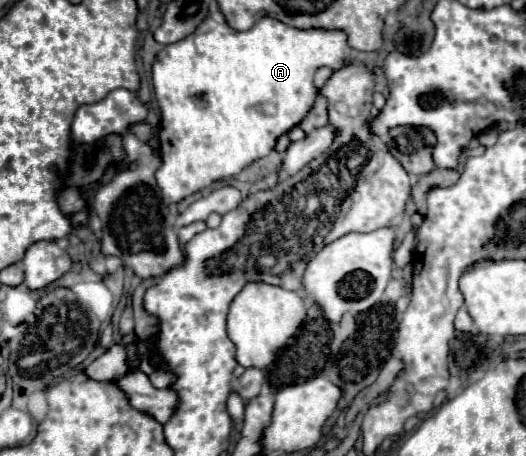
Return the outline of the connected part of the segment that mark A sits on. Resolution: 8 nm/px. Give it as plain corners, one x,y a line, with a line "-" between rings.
270,16
260,18
246,32
218,26
206,18
192,36
164,46
152,66
152,84
160,108
158,154
162,160
154,176
162,190
162,200
166,204
180,202
216,180
236,176
250,162
268,156
278,136
300,124
310,112
318,96
314,72
322,66
332,66
332,70
344,68
348,62
352,62
352,48
342,30
298,30

